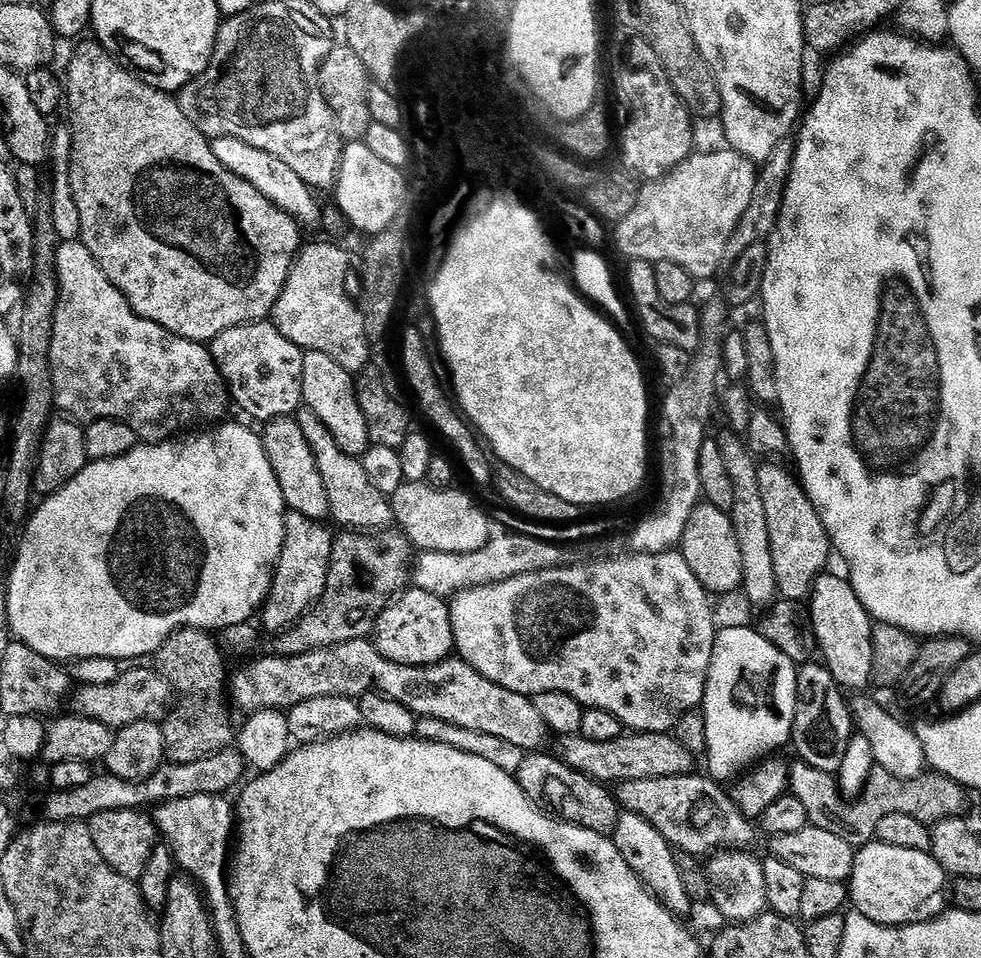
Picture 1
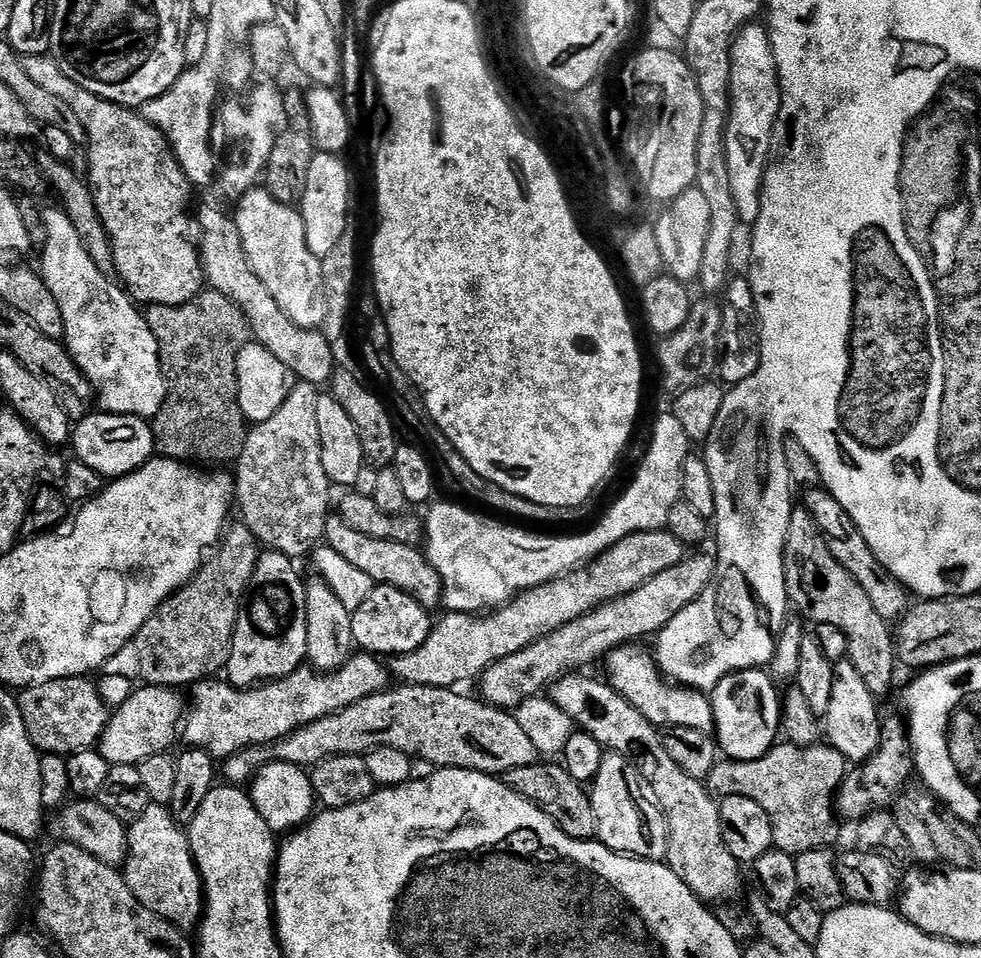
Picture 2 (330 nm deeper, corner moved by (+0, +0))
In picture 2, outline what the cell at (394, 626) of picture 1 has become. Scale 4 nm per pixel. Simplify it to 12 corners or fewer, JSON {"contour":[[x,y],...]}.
{"contour":[[376,584],[352,617],[357,649],[380,658],[432,633],[429,609]]}

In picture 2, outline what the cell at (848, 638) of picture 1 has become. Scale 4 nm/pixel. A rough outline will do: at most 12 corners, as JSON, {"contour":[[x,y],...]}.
{"contour":[[846,658],[835,661],[822,720],[845,761],[878,743],[877,697]]}

